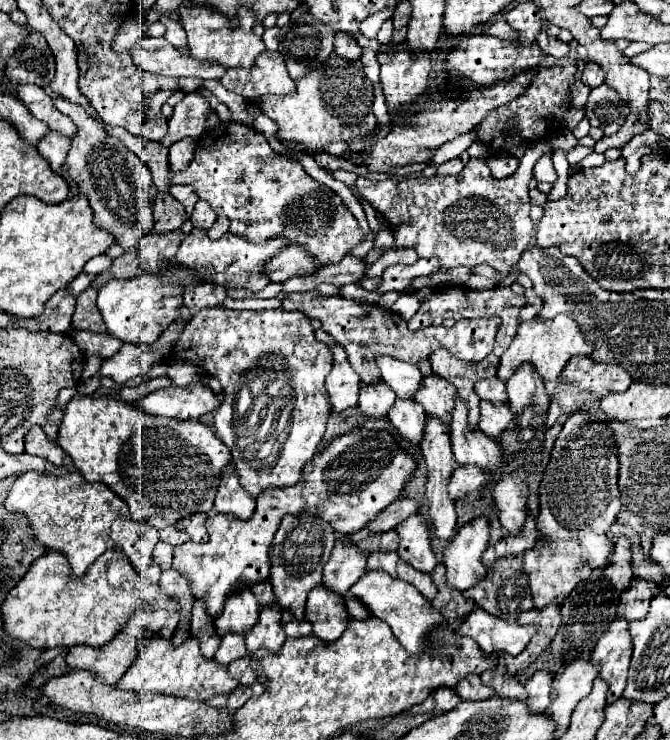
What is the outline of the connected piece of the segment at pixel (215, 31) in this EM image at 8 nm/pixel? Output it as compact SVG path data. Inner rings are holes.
M180 4L180 16L188 34L188 48L198 60L212 60L226 68L250 68L256 56L266 50L262 36L252 32L254 12L250 12L250 8L242 8L242 12L238 12L238 26L234 28L226 24L226 16L214 12L214 8L206 8L206 4Z

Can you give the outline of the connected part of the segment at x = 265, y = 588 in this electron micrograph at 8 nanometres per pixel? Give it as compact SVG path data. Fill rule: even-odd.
M264 580L264 582L254 584L254 586L252 586L252 592L254 592L254 596L258 596L260 606L270 604L270 602L274 600L274 592L272 592L272 588L270 588L270 580Z

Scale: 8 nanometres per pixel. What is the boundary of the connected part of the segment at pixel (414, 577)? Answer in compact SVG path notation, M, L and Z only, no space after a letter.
M404 560L398 562L398 568L396 568L396 570L398 570L398 578L402 578L402 580L414 584L428 600L434 600L434 596L436 596L438 590L436 590L436 586L434 586L430 574L424 574L424 572L418 572L418 570L410 568Z

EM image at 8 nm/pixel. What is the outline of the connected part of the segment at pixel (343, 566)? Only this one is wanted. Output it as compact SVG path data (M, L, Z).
M340 532L336 534L334 552L328 564L324 566L322 576L322 584L326 584L326 588L338 594L346 594L350 584L354 584L354 580L358 580L366 572L366 558L368 558L366 552L358 552L358 544L350 544L352 548L346 548L346 544L342 544L346 536L350 534Z

